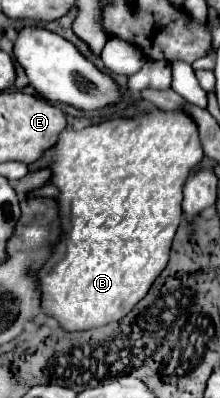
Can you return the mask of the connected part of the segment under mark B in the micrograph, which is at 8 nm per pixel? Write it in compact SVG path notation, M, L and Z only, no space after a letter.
M150 110L136 118L112 118L84 130L66 130L44 158L30 164L30 170L50 166L52 182L62 190L58 196L64 238L54 248L48 264L38 272L42 308L68 330L90 330L126 316L150 290L170 258L170 244L182 220L182 190L204 150L196 122L184 112Z

